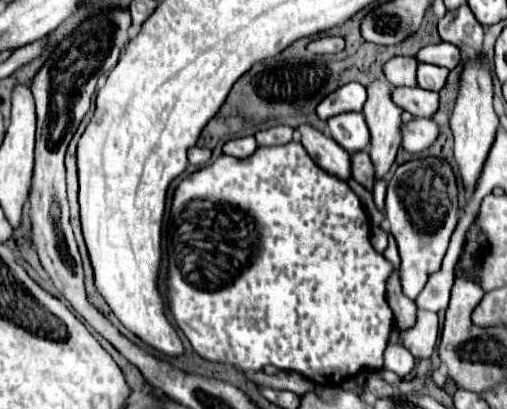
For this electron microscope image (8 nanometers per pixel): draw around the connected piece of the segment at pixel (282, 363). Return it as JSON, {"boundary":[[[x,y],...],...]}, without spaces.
{"boundary":[[[287,143],[281,147],[259,147],[247,159],[235,159],[229,155],[221,155],[211,165],[205,165],[183,179],[171,199],[171,213],[167,221],[167,237],[171,239],[169,249],[169,311],[177,323],[177,327],[185,333],[191,347],[209,361],[221,361],[229,365],[237,365],[243,371],[261,371],[265,365],[275,365],[277,369],[295,371],[317,385],[341,385],[347,377],[357,375],[359,371],[379,371],[383,369],[383,351],[387,347],[389,333],[393,329],[393,311],[385,297],[385,283],[393,271],[391,263],[385,261],[381,253],[377,253],[369,243],[371,225],[367,221],[367,213],[359,201],[359,197],[351,191],[351,187],[325,173],[321,167],[313,163],[309,153],[301,143]]]}

